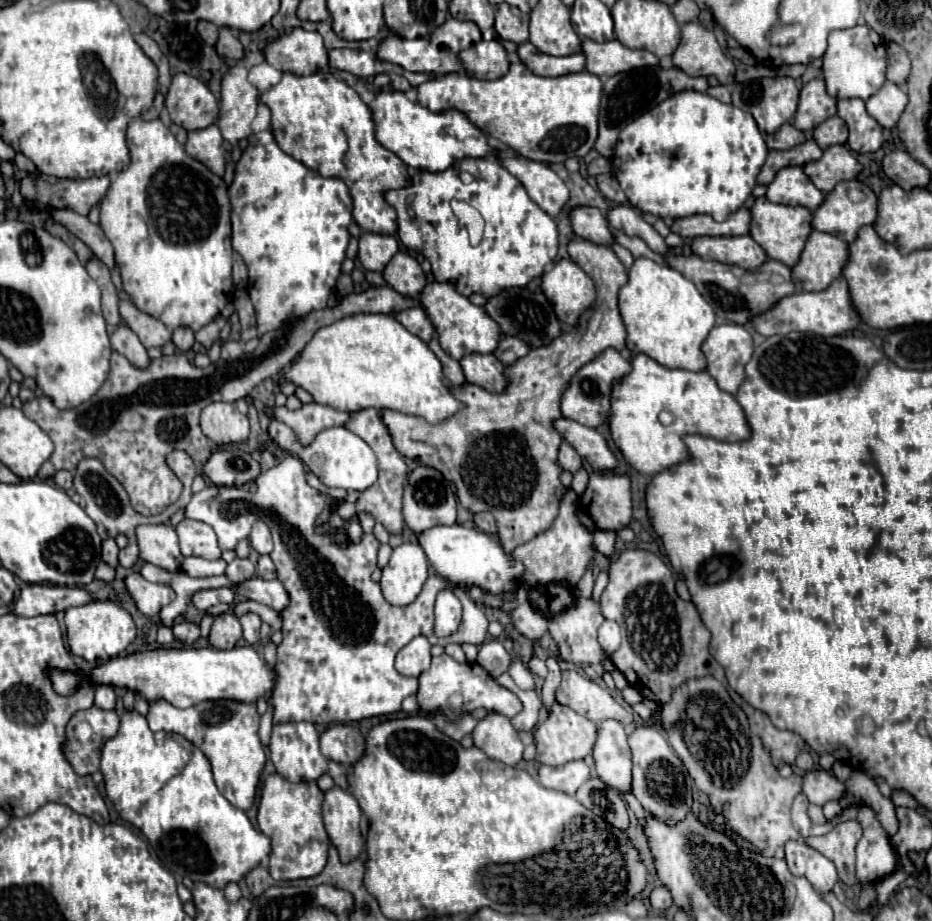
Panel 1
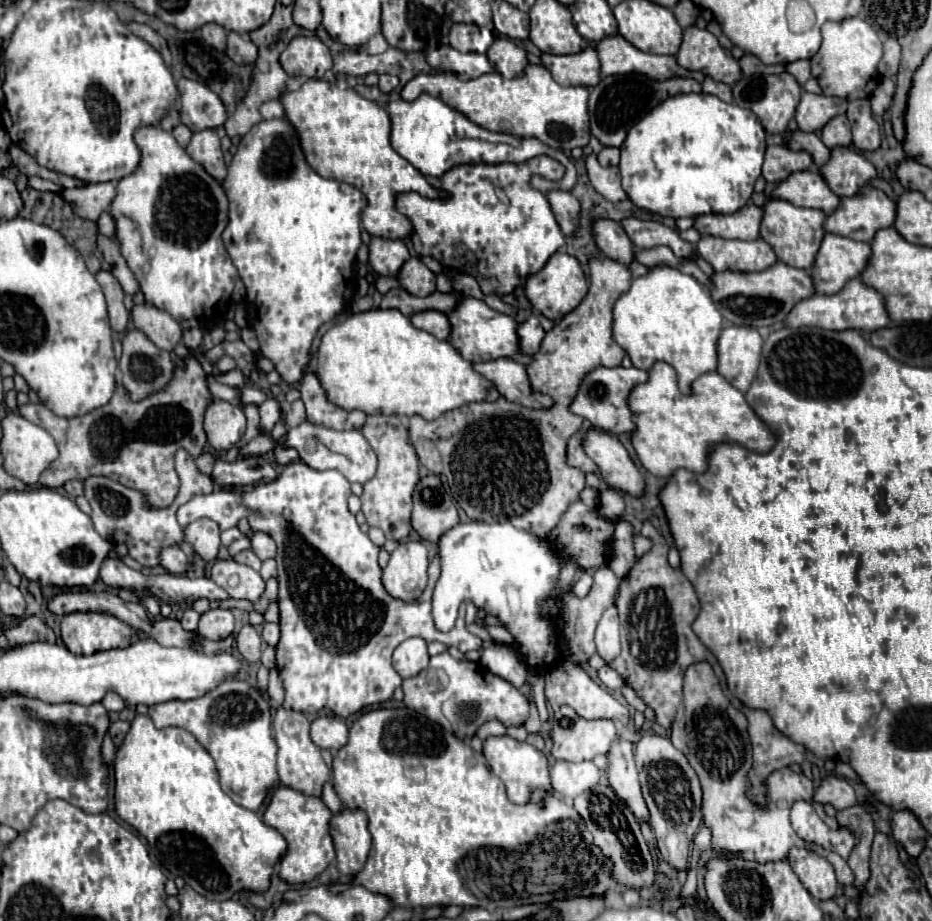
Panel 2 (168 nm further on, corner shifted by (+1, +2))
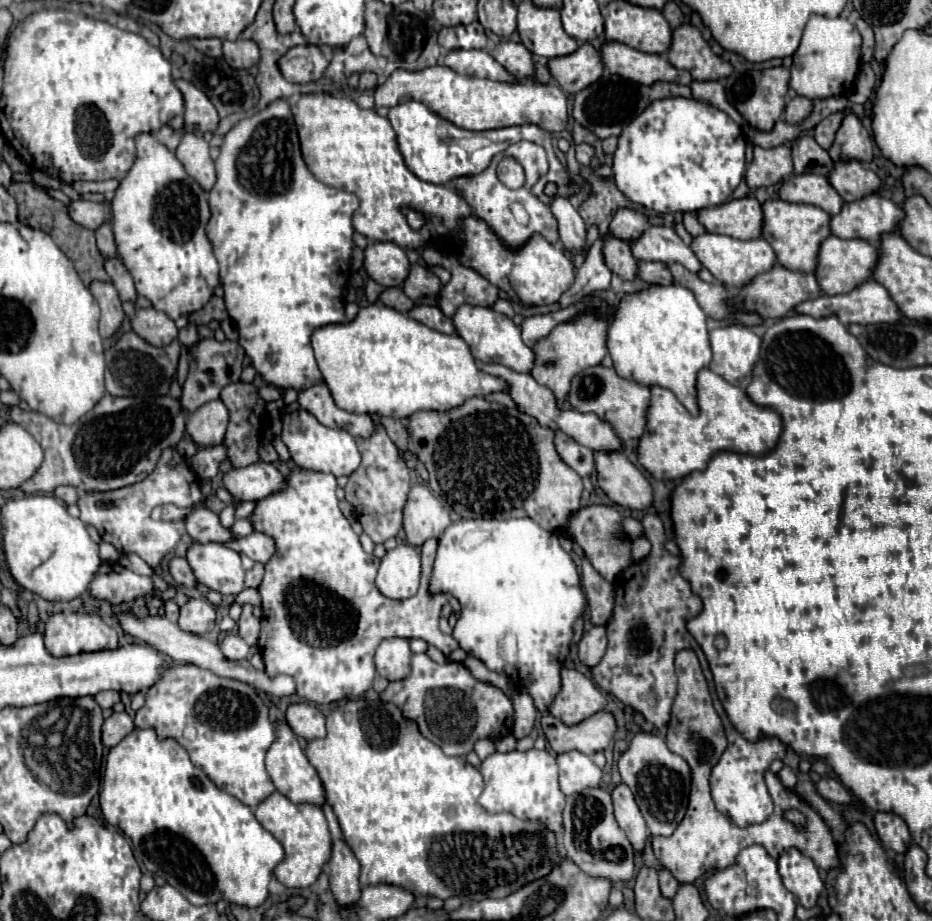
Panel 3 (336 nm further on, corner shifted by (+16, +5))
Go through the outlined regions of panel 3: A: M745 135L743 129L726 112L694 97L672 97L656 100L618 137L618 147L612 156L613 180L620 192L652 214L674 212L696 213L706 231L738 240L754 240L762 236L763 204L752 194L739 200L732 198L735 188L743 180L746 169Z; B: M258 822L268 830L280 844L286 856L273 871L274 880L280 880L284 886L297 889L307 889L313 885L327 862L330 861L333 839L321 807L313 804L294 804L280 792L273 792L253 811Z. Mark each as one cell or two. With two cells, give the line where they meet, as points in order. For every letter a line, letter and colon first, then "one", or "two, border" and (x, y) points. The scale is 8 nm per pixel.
A: two, border (731, 198), (717, 205), (704, 207), (696, 213)
B: one

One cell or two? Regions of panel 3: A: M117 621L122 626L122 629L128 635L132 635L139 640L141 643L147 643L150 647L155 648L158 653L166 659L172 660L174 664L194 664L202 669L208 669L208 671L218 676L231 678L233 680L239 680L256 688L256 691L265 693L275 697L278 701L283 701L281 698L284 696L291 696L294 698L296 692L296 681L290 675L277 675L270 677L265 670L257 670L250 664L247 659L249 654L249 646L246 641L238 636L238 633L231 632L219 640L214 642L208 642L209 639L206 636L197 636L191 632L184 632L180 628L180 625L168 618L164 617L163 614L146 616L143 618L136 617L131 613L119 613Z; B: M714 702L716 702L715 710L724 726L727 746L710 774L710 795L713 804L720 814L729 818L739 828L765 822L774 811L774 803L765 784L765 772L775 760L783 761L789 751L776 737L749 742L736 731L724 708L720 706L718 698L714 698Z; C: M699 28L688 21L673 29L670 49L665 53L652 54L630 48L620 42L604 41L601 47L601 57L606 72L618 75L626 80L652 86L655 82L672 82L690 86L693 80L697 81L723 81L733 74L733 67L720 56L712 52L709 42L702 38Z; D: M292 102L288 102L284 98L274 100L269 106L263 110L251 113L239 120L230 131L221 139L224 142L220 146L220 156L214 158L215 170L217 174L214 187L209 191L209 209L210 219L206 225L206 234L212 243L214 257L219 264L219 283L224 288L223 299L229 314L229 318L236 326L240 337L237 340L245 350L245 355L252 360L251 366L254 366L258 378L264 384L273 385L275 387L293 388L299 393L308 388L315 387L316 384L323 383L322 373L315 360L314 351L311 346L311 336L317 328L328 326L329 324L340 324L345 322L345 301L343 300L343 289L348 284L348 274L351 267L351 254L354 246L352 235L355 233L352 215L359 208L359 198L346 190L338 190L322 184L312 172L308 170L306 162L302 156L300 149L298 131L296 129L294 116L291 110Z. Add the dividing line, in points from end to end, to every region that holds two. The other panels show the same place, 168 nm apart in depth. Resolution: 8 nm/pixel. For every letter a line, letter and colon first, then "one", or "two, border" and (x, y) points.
A: two, border (219, 642), (219, 649), (231, 659), (246, 659)
B: one
C: two, border (665, 55), (674, 66), (685, 69), (693, 79)
D: one

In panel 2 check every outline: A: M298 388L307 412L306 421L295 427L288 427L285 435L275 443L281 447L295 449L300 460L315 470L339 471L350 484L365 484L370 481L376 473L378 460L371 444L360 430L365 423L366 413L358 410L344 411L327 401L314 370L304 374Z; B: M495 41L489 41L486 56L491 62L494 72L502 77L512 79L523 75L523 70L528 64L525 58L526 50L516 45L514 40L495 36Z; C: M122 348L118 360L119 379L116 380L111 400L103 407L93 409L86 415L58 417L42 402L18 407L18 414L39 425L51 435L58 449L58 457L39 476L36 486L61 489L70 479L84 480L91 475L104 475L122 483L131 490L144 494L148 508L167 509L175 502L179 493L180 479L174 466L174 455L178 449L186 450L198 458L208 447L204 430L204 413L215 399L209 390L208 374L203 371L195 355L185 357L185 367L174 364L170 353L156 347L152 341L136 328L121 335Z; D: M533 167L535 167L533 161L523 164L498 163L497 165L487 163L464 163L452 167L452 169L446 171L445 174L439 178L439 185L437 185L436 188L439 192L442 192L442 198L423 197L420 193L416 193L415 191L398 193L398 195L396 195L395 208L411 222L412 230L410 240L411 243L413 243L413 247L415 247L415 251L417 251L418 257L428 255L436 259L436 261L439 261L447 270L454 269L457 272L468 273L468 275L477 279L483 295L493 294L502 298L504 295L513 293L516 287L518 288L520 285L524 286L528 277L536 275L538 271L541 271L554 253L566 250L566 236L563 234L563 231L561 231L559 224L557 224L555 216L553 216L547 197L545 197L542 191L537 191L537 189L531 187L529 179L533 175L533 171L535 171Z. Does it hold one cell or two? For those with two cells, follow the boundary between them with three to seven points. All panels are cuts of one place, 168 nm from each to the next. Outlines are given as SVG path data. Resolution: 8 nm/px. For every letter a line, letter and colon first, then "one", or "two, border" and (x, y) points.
A: two, border (306, 419), (313, 424), (337, 430), (359, 430)
B: one
C: two, border (174, 364), (170, 378), (162, 387), (135, 400), (130, 397), (119, 378)
D: one

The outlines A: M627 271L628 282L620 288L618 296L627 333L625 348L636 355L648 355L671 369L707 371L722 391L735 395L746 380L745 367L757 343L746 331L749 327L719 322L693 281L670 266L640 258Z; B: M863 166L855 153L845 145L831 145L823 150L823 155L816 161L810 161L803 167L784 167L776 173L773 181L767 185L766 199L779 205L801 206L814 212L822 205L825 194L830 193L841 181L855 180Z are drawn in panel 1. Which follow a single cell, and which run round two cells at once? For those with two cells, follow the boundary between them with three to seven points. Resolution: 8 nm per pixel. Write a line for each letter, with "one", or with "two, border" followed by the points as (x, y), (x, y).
A: two, border (719, 322), (709, 331), (701, 345), (701, 351), (706, 359), (707, 370)
B: two, border (803, 167), (803, 172), (824, 194)

